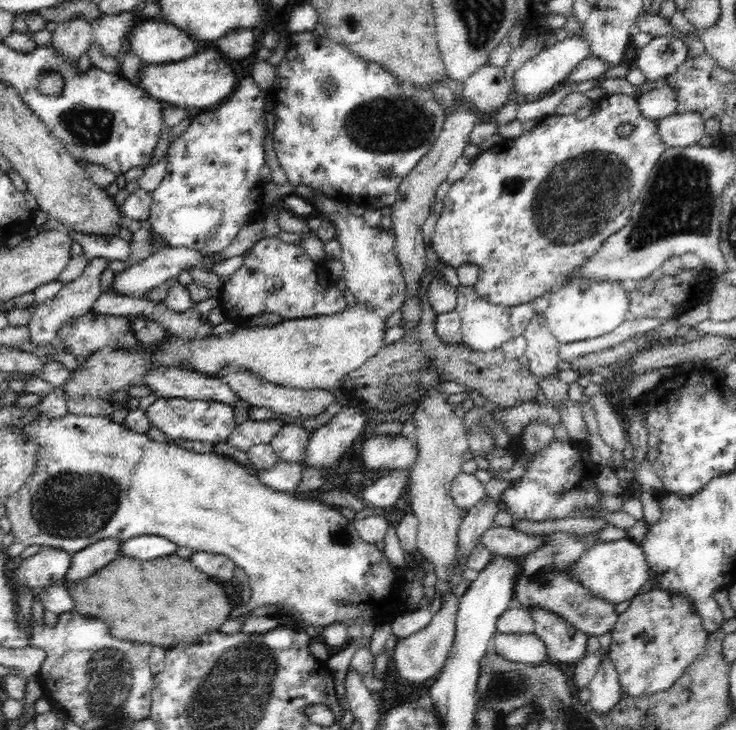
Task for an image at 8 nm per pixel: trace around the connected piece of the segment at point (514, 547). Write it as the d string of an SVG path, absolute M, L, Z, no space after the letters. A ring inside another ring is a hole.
M495 525L486 530L480 544L490 549L494 556L524 556L536 552L545 544L542 534L524 534L511 527Z

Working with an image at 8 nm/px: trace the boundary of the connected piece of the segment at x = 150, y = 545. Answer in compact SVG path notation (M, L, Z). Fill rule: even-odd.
M138 536L126 540L121 545L120 554L122 556L132 556L140 560L150 560L150 558L162 558L174 554L177 545L170 540L160 536Z

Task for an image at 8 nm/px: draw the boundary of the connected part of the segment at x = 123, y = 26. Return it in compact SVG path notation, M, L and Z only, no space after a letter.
M122 12L118 16L103 15L93 26L93 43L102 48L106 56L116 58L125 52L124 40L133 23L131 12Z

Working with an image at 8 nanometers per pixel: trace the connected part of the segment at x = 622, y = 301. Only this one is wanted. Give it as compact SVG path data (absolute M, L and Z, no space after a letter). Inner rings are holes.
M574 279L567 285L558 288L548 296L550 305L543 312L547 327L559 343L580 342L589 338L598 338L618 328L629 316L629 293L622 287L622 282L616 280L600 279Z

